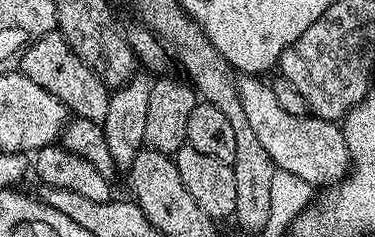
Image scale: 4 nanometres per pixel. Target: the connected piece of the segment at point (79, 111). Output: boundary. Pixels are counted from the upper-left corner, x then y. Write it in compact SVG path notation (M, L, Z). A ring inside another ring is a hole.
M58 35L42 37L36 45L31 45L24 53L21 72L33 83L45 87L75 117L84 117L90 121L103 122L109 107L109 89L88 65L81 60L66 41Z

